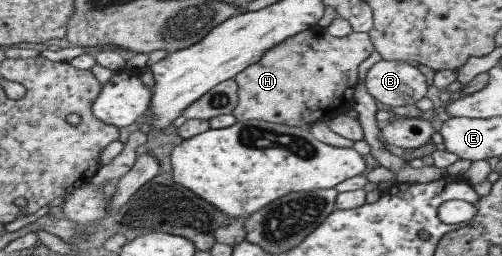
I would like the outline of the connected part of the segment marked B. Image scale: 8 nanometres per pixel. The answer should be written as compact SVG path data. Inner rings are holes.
M398 60L374 63L365 73L364 82L366 91L387 109L416 103L428 89L418 68Z

